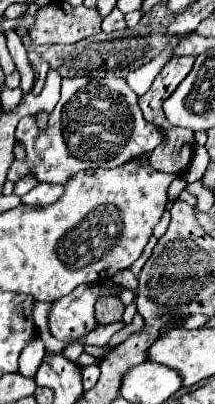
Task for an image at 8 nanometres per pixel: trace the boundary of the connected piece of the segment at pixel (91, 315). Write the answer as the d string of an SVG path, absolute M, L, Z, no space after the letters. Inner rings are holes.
M81 284L69 296L53 302L49 316L51 334L63 344L81 342L99 324L95 320L95 303L99 296L99 286Z

